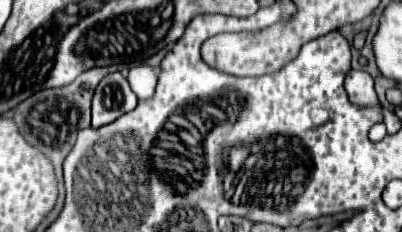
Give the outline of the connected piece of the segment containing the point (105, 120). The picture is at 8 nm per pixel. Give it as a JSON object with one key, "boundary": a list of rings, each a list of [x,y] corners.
{"boundary":[[[120,73],[106,75],[92,101],[92,127],[102,127],[136,107],[136,95]]]}

